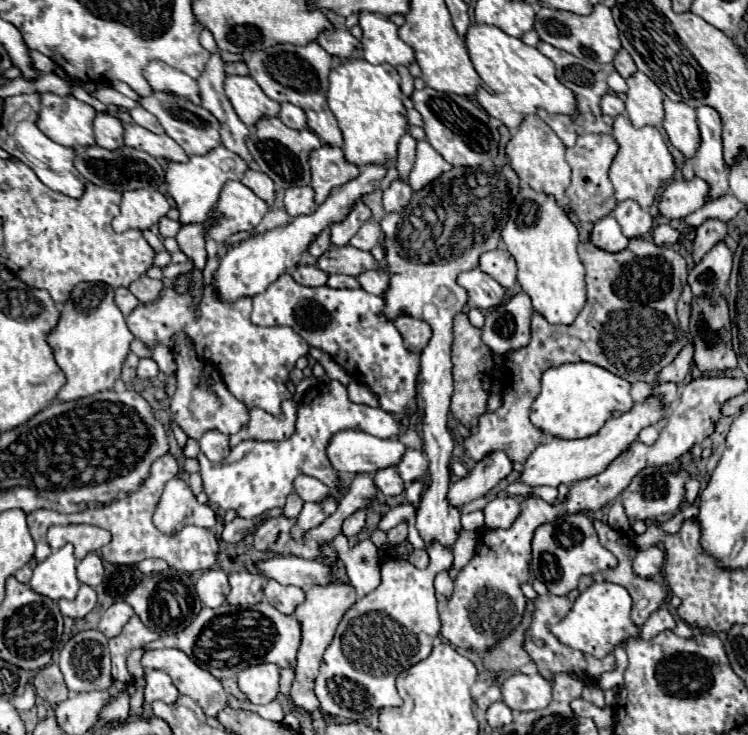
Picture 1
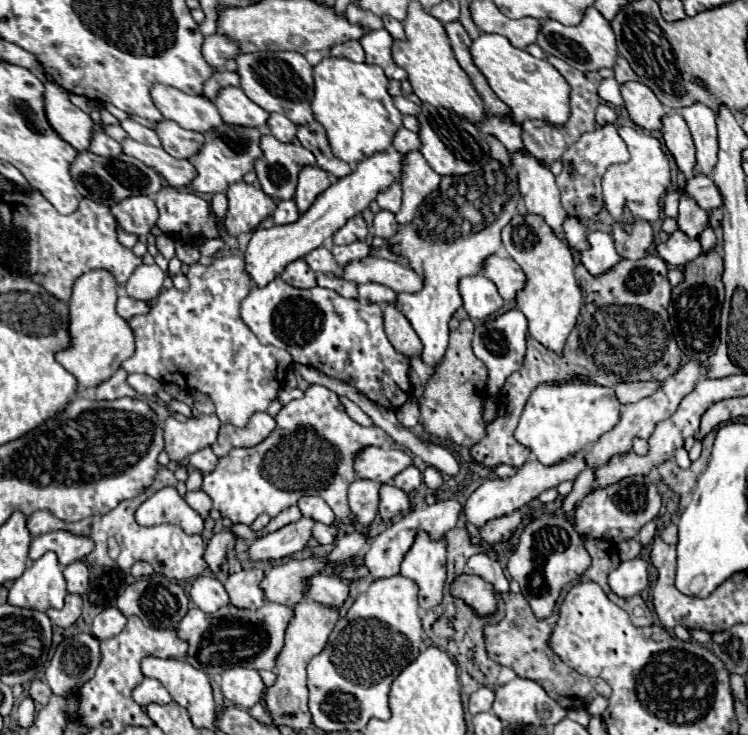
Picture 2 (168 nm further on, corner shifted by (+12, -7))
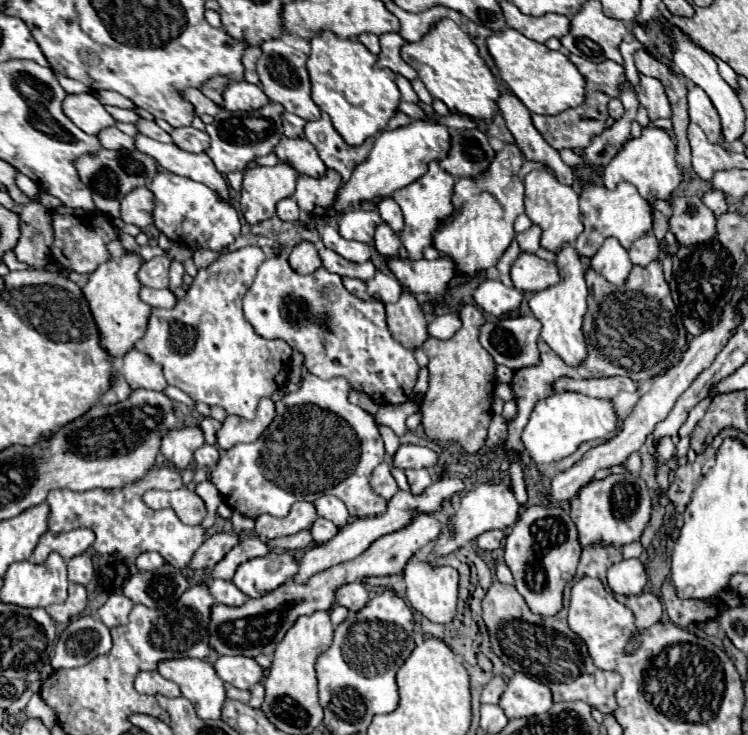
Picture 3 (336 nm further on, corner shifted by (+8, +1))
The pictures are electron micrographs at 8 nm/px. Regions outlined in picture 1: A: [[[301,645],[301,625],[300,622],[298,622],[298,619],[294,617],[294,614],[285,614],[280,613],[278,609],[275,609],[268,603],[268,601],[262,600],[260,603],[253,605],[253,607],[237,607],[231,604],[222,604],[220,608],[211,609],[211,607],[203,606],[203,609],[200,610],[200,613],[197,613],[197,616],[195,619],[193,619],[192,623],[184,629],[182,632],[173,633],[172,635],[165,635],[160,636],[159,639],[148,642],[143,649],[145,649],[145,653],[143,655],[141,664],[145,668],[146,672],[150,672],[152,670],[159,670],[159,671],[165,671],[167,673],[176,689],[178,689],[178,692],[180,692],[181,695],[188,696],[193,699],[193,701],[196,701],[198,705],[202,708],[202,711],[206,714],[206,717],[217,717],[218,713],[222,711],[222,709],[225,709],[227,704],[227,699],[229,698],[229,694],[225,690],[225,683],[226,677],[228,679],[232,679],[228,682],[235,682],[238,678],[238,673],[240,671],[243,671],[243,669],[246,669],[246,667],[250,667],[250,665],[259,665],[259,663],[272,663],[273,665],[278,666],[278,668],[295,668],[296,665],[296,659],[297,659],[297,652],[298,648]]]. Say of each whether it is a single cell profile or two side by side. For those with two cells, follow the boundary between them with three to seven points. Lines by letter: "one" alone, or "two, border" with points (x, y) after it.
A: two, border (146, 651), (162, 647), (179, 648), (199, 666), (207, 669), (224, 681)

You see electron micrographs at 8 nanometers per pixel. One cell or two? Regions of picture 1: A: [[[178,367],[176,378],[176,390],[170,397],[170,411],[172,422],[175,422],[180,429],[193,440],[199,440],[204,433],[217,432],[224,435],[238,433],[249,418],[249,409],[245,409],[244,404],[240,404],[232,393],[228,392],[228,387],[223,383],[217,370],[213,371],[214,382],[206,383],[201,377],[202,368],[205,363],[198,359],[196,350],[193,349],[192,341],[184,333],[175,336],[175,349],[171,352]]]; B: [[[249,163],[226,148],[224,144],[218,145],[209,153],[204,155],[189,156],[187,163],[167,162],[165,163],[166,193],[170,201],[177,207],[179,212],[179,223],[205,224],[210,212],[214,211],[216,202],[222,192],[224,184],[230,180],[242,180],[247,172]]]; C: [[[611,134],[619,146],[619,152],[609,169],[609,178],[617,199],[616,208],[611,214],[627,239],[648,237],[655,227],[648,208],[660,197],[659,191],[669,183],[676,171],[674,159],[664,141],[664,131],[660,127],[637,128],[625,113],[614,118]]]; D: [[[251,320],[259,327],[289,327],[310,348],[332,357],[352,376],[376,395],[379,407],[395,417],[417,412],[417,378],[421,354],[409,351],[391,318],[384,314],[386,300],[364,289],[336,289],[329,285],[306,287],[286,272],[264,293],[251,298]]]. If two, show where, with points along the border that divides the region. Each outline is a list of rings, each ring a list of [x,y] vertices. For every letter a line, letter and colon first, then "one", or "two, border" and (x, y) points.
A: one
B: one
C: two, border (617, 202), (631, 199), (647, 210)
D: one

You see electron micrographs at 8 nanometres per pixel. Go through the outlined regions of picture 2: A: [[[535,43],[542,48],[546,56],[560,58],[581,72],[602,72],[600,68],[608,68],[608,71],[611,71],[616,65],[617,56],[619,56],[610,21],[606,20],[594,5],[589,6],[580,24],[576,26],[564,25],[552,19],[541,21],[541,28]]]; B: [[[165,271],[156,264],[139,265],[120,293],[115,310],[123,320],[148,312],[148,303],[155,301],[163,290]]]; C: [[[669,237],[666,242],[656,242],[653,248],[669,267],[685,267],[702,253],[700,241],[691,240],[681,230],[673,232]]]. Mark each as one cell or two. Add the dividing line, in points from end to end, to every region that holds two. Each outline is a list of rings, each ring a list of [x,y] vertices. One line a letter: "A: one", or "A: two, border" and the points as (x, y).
A: one
B: two, border (122, 293), (135, 299), (148, 302)
C: one

